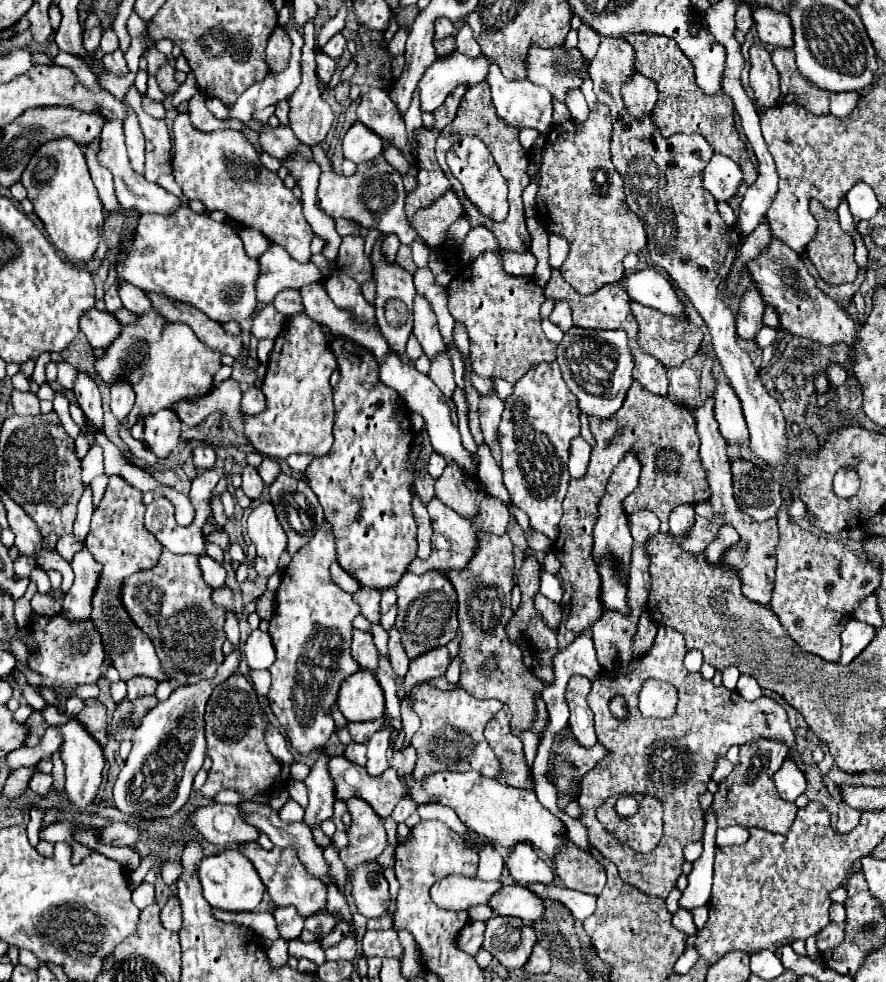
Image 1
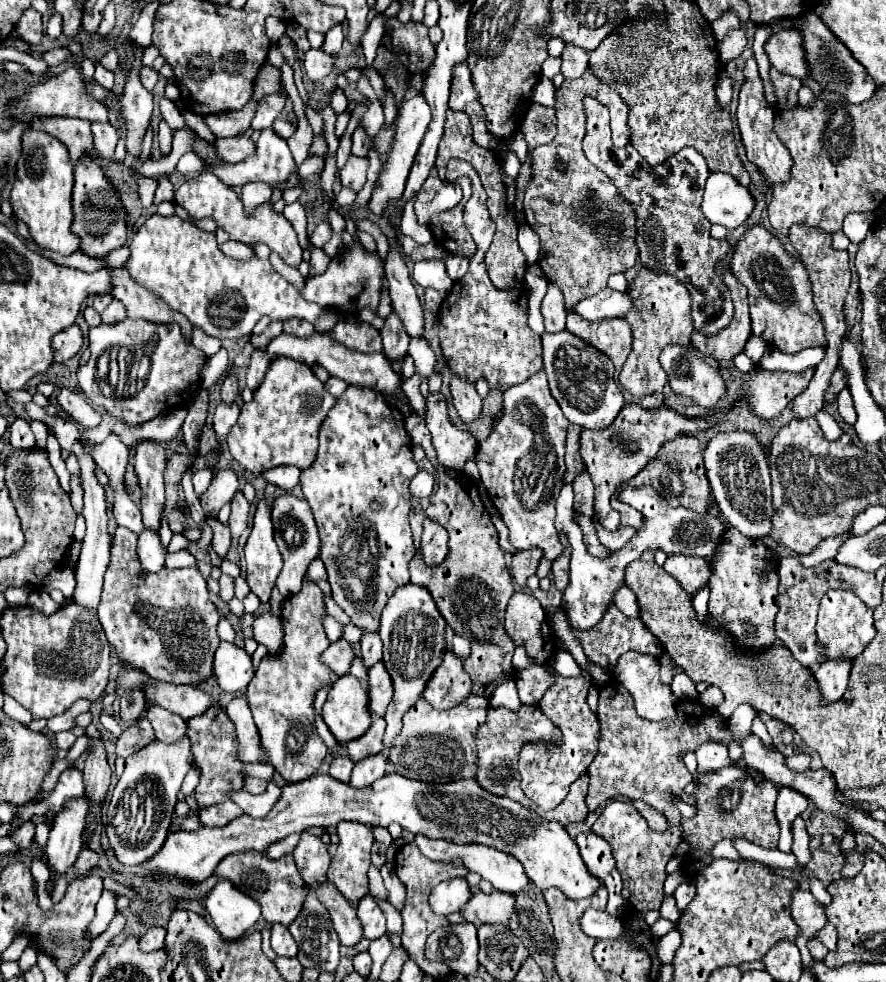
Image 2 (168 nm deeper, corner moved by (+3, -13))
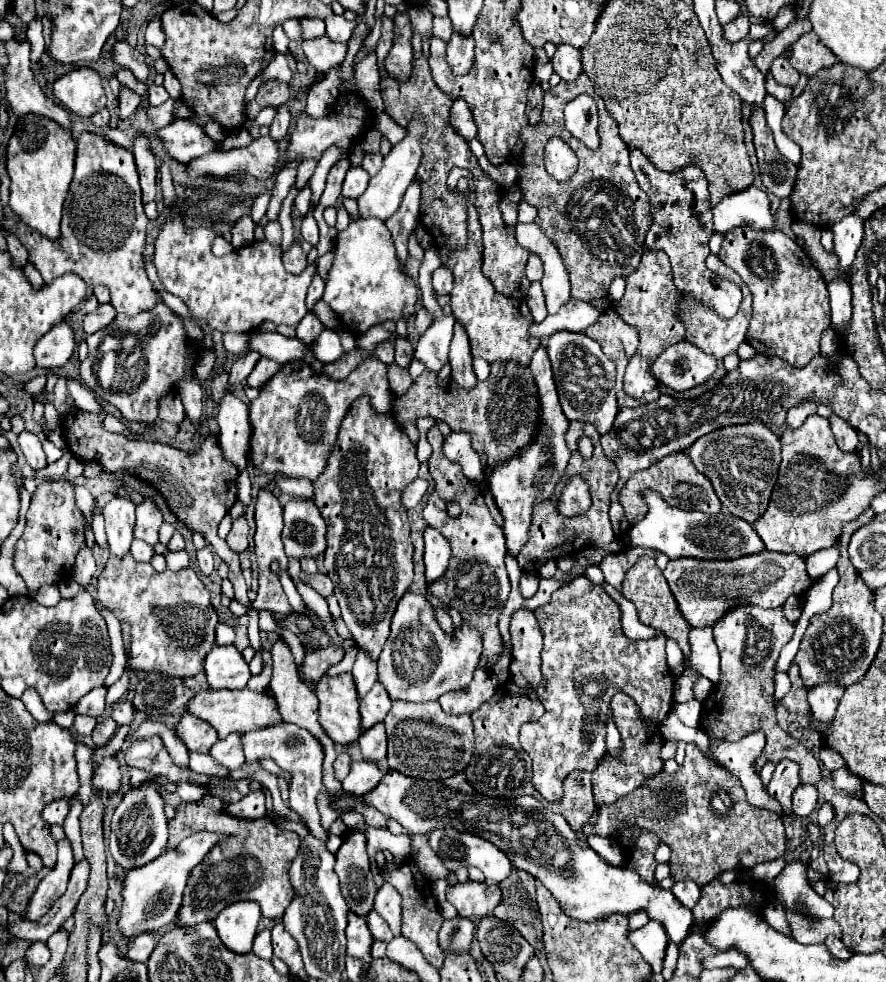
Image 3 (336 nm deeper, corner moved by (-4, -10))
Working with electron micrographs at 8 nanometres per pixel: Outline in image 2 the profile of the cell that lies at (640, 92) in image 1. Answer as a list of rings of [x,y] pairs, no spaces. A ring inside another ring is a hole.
[[[589,72],[587,76],[583,76],[583,78],[579,78],[579,80],[565,80],[563,86],[557,88],[557,106],[555,106],[555,110],[557,110],[557,130],[559,130],[559,134],[555,136],[553,142],[549,142],[549,144],[539,146],[539,148],[533,150],[533,178],[531,178],[529,188],[527,188],[527,192],[525,192],[525,216],[527,216],[527,222],[529,222],[529,226],[537,232],[537,236],[541,238],[541,258],[539,258],[539,264],[543,262],[541,270],[545,272],[545,276],[549,278],[549,282],[553,282],[553,284],[563,292],[567,310],[573,310],[573,304],[579,304],[579,300],[589,298],[589,296],[595,296],[599,290],[603,290],[603,288],[607,286],[607,280],[609,280],[611,274],[615,274],[615,272],[625,272],[625,270],[633,268],[635,262],[637,262],[637,254],[639,254],[639,252],[637,252],[637,244],[635,244],[635,224],[633,224],[633,222],[635,222],[635,216],[633,216],[633,210],[631,210],[629,204],[621,198],[621,194],[619,194],[619,190],[613,186],[613,182],[611,182],[597,166],[593,166],[593,164],[585,158],[585,152],[583,152],[583,138],[585,138],[585,108],[583,108],[583,98],[585,98],[585,96],[597,98],[599,102],[603,102],[603,104],[609,108],[609,112],[611,112],[613,144],[615,144],[615,146],[627,146],[627,144],[629,144],[629,126],[627,126],[627,122],[629,122],[629,112],[627,112],[625,100],[621,100],[621,96],[619,96],[615,90],[611,90],[609,84],[601,84],[601,80],[597,80],[597,76],[593,76],[591,72]]]

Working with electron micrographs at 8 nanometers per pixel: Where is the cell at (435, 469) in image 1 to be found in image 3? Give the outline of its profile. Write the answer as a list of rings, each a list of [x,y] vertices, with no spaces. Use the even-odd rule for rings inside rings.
[[[424,479],[412,481],[412,483],[404,489],[404,493],[402,493],[402,505],[404,505],[404,509],[416,507],[416,505],[420,503],[422,495],[426,493],[426,489],[428,489],[428,483],[426,483]]]

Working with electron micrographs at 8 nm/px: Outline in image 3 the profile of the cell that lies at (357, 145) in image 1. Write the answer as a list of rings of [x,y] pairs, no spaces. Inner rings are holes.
[[[362,167],[348,169],[344,185],[342,185],[342,197],[358,199],[364,193],[364,189],[368,187],[368,181],[370,181],[370,175]]]

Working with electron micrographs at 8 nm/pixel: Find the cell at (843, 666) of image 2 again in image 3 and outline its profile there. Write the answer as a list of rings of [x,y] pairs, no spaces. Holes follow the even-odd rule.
[[[826,683],[826,685],[818,685],[810,689],[808,703],[810,703],[814,721],[820,725],[830,725],[832,717],[836,715],[836,707],[842,695],[844,695],[844,687],[834,685],[834,683]]]

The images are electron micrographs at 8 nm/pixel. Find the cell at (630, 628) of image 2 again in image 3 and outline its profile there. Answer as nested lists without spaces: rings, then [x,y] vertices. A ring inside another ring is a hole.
[[[576,577],[572,583],[560,587],[552,599],[538,607],[538,625],[544,633],[542,649],[542,683],[536,693],[546,709],[546,713],[532,723],[520,727],[520,747],[532,757],[534,767],[534,787],[550,803],[562,799],[562,781],[570,771],[594,771],[596,765],[606,755],[606,717],[610,711],[610,699],[616,693],[626,693],[636,703],[640,703],[640,717],[660,725],[670,713],[670,703],[674,697],[674,675],[666,663],[664,643],[666,637],[658,635],[652,639],[632,641],[622,633],[620,609],[602,585],[592,585],[588,577]]]

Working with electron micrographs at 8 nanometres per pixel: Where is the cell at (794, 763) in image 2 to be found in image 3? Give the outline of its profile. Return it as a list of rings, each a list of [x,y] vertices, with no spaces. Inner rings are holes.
[[[788,759],[776,763],[776,769],[774,769],[770,785],[768,785],[768,793],[772,793],[772,797],[776,797],[776,801],[780,801],[784,815],[788,815],[790,819],[794,819],[792,793],[798,785],[800,785],[798,765],[794,761],[788,761]]]

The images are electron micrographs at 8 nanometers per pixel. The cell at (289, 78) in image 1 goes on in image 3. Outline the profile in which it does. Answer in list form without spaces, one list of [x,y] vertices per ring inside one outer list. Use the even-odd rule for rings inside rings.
[[[288,19],[288,21],[284,21],[284,23],[282,23],[282,29],[284,29],[284,33],[288,35],[288,39],[292,39],[292,41],[302,39],[302,37],[300,37],[300,23],[298,23],[298,19]]]

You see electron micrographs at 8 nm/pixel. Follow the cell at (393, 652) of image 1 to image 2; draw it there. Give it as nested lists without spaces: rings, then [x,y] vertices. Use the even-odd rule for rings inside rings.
[[[379,660],[373,668],[369,668],[369,710],[371,714],[383,716],[391,696],[393,696],[393,680],[389,680],[389,672],[385,672],[383,660]]]

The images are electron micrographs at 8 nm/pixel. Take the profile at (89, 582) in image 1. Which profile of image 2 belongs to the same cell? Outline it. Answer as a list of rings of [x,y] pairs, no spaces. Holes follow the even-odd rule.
[[[77,442],[75,444],[75,454],[81,466],[81,486],[85,490],[85,506],[83,506],[83,516],[87,520],[87,534],[83,540],[83,548],[81,548],[81,556],[79,562],[75,566],[75,592],[73,592],[73,602],[81,604],[83,608],[89,610],[97,610],[99,598],[101,598],[101,584],[103,584],[103,576],[105,576],[105,568],[109,566],[109,548],[111,548],[111,536],[107,532],[107,512],[105,512],[105,490],[103,486],[97,482],[97,474],[95,468],[97,464],[93,464],[91,456],[83,450],[83,444]]]

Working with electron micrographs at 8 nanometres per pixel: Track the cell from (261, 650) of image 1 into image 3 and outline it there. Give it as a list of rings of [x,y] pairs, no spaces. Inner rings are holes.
[[[234,645],[214,647],[204,659],[204,675],[210,689],[244,689],[250,669]]]

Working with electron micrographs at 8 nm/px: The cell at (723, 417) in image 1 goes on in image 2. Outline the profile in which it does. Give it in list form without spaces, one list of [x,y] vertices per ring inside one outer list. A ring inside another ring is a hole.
[[[671,344],[661,352],[661,366],[665,368],[669,384],[677,394],[689,396],[701,408],[715,412],[727,392],[715,368],[699,360],[691,348],[681,348],[677,344]]]

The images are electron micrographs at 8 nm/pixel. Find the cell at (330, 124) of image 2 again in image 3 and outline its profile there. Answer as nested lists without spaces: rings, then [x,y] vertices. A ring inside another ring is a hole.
[[[308,213],[308,215],[304,217],[304,221],[302,221],[302,237],[304,237],[304,241],[308,241],[310,245],[316,245],[316,243],[318,243],[318,225],[316,225],[312,213]]]

